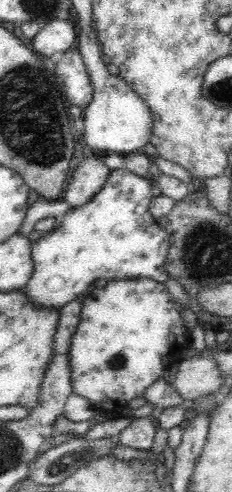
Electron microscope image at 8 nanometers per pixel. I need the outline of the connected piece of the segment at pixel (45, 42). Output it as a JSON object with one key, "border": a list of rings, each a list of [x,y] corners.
{"border":[[[53,19],[35,36],[33,46],[43,56],[53,56],[55,52],[59,56],[73,48],[73,40],[75,40],[73,26],[61,19]]]}

